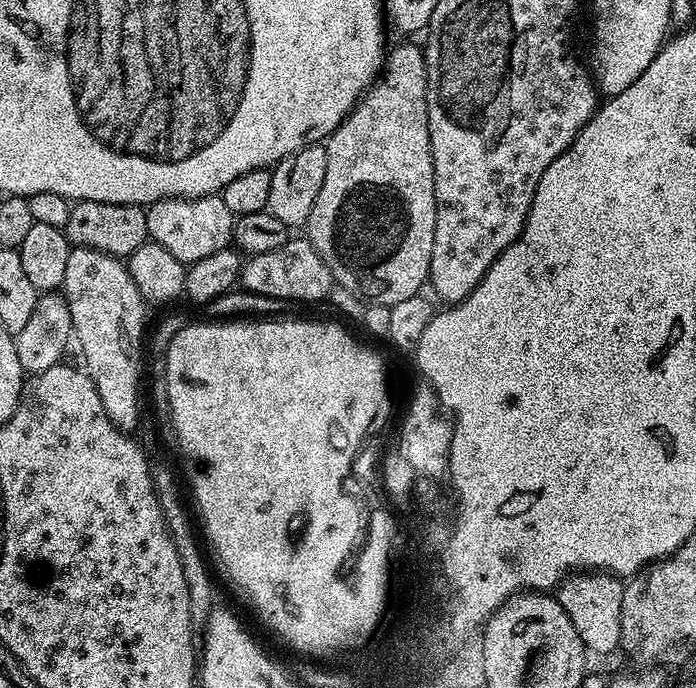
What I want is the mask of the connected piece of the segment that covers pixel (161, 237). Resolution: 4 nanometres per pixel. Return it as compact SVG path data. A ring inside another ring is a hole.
M220 194L193 200L175 196L154 202L146 208L148 240L158 246L166 246L166 250L170 250L170 254L174 254L174 258L186 266L202 258L210 258L210 254L218 254L218 250L229 247L232 244L233 223L233 214Z

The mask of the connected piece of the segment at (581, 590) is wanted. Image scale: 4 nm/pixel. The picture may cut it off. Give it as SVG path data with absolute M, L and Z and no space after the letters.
M580 570L560 581L558 599L562 610L570 614L578 638L592 652L612 652L620 648L622 630L622 594L624 584L617 577L599 570Z

